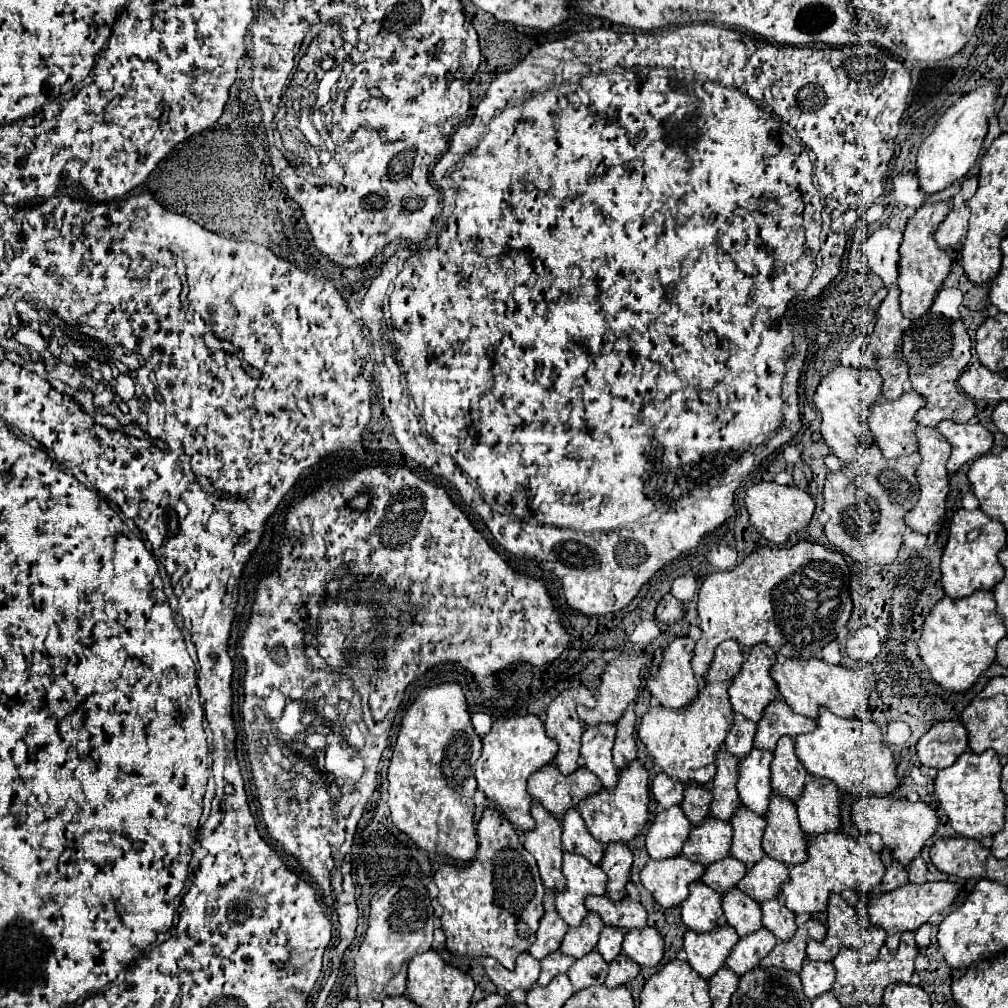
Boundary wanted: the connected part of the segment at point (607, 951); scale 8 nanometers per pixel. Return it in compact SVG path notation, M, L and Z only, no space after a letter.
M605 927L597 943L597 953L601 953L601 957L607 963L611 963L621 953L621 943L623 943L623 929Z

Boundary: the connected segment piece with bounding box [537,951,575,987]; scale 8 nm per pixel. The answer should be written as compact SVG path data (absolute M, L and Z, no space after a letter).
M555 951L555 953L551 953L549 957L541 959L541 975L539 975L537 985L541 985L541 987L543 987L543 985L549 985L555 975L567 973L573 963L575 963L575 959L569 957L569 955L563 955L561 951Z

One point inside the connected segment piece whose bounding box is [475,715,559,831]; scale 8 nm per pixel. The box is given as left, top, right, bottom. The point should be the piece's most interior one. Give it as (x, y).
(516, 747)

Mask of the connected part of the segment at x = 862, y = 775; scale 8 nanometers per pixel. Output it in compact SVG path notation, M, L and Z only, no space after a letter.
M821 709L815 731L797 737L795 751L807 773L833 781L843 793L861 797L887 797L899 787L893 753L883 743L881 729L875 723L861 719L843 719L827 709Z

